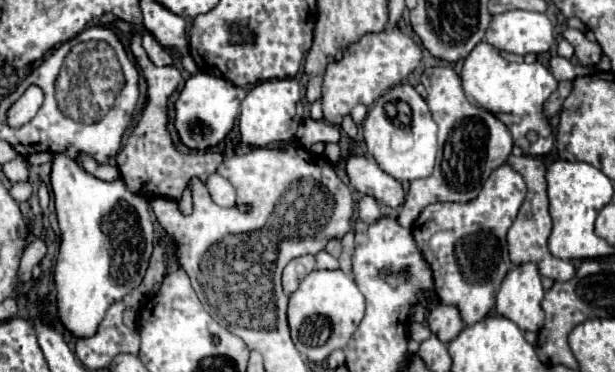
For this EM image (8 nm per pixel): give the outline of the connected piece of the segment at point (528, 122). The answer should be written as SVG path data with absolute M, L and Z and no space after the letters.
M479 42L465 58L461 70L463 90L473 106L497 116L511 132L515 144L531 156L545 156L555 146L555 130L545 116L545 102L555 92L557 80L541 62L507 62L493 46Z

